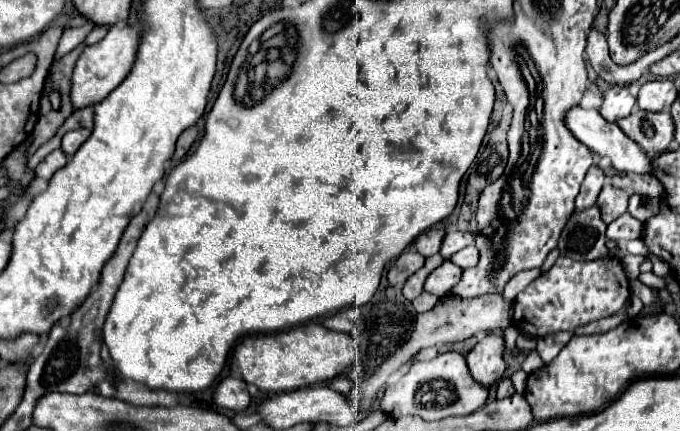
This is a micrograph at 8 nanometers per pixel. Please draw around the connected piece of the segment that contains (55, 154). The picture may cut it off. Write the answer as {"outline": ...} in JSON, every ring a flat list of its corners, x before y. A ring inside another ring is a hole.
{"outline":[[56,149,56,151,52,151,52,153,46,155,46,159,34,169,34,173,36,173,36,177,50,179,50,177,52,177,58,169,62,169,66,163,68,163,68,157,66,157,60,149]]}

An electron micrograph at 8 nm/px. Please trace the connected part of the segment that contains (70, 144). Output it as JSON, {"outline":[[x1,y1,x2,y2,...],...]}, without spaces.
{"outline":[[88,129,68,131,68,133,62,137,62,145,60,145,60,149,62,149,68,157,72,157,72,155,78,151,78,147,88,139,88,135,90,135]]}

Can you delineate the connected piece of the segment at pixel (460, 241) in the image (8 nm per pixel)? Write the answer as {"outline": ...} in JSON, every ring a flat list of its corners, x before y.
{"outline":[[448,231,444,235,444,247,440,247,440,255,444,259,450,259,452,253,468,247,474,243,474,235,472,233,462,233,462,231]]}

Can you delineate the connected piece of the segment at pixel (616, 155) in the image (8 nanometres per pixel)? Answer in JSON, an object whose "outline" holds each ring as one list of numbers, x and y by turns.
{"outline":[[572,107,566,115,566,125,568,129,576,135,578,141,582,141,590,151,598,153,600,157,608,157,612,161,612,167,618,173,652,173,652,157,648,157,636,141,632,141,624,131,616,125,606,121,598,111,588,111,582,107]]}

